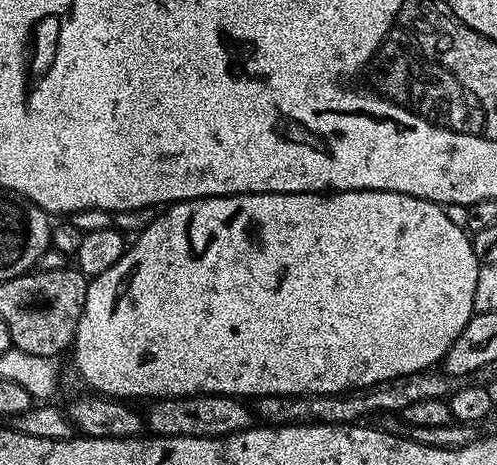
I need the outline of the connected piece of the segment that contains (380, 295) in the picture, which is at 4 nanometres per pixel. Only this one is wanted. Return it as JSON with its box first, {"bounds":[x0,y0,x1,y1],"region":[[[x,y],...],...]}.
{"bounds":[72,190,479,400],"region":[[[339,190],[337,192],[319,192],[316,194],[230,194],[227,198],[193,198],[187,202],[175,202],[163,209],[155,217],[148,228],[144,228],[127,245],[124,256],[108,268],[100,276],[89,279],[86,287],[86,299],[84,300],[84,312],[80,316],[80,324],[74,333],[72,343],[72,355],[74,354],[74,366],[82,377],[82,382],[91,391],[105,394],[107,398],[120,398],[123,400],[135,400],[134,398],[146,398],[145,400],[157,400],[160,398],[187,398],[189,394],[228,394],[232,398],[253,400],[272,396],[273,394],[343,394],[345,390],[359,390],[368,388],[374,382],[383,382],[396,376],[408,376],[417,370],[424,370],[441,363],[446,357],[448,348],[464,332],[466,323],[464,319],[472,318],[474,312],[474,297],[476,296],[476,276],[478,275],[479,260],[474,251],[474,243],[471,235],[465,229],[456,227],[448,220],[443,207],[437,202],[420,200],[416,196],[408,196],[400,192],[384,192],[383,190]]]}

